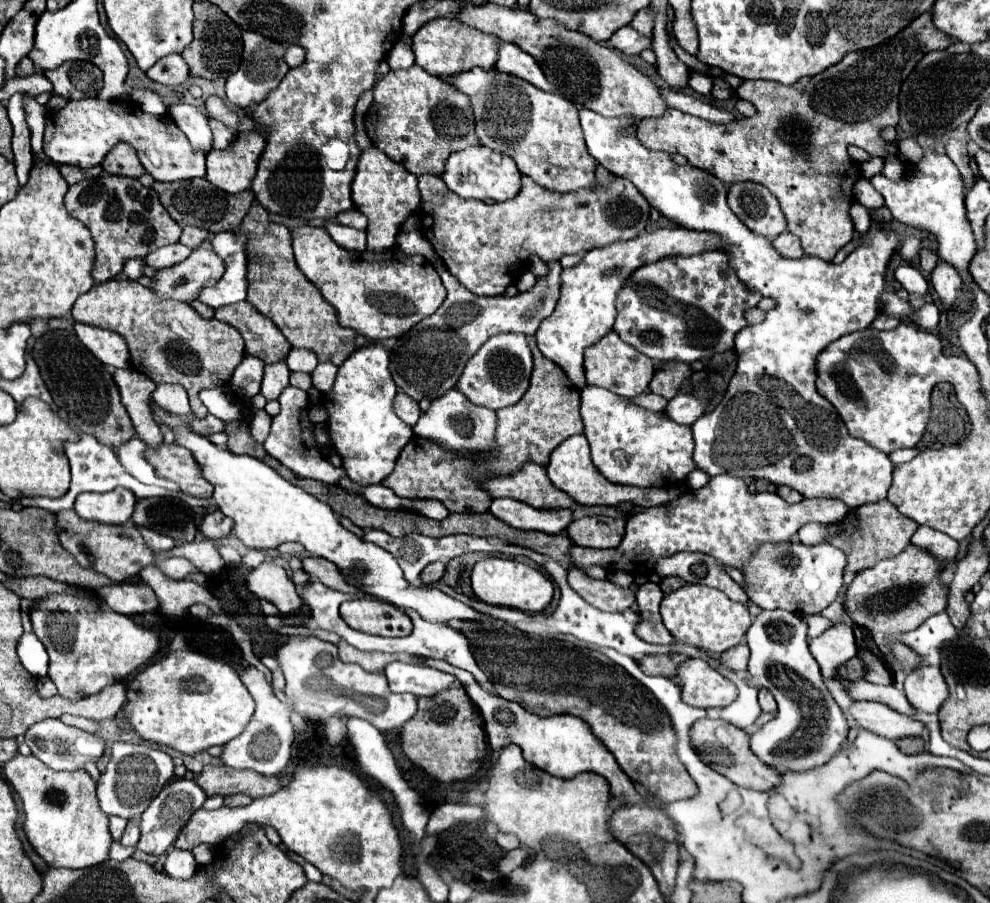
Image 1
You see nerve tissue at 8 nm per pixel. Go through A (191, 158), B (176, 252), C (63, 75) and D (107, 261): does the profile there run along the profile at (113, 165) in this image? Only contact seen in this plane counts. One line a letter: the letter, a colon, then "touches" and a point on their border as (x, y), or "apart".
A: touches (133, 149)
B: apart
C: apart
D: touches (120, 175)

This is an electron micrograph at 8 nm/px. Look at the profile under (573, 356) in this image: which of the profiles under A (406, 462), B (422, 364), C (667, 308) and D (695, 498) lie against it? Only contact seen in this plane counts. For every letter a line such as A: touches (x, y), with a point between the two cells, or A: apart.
A: touches (561, 369)
B: touches (555, 304)
C: touches (653, 262)
D: apart

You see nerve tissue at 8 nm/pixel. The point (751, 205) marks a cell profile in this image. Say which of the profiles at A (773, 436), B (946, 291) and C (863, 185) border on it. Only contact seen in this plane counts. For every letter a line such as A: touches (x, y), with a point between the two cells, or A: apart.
A: touches (741, 220)
B: apart
C: apart

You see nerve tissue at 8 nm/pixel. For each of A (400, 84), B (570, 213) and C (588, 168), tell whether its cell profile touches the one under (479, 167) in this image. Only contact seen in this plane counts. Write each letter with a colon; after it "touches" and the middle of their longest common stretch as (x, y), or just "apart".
A: touches (456, 151)
B: touches (480, 199)
C: touches (505, 155)

